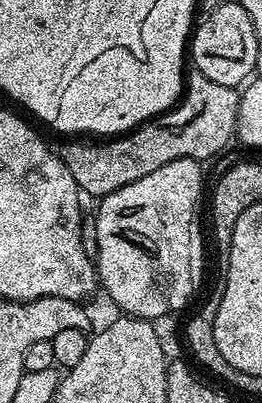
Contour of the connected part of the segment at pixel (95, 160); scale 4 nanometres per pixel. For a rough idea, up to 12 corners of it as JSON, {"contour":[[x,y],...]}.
{"contour":[[188,71],[162,116],[58,149],[80,193],[113,194],[236,139],[239,88]]}

